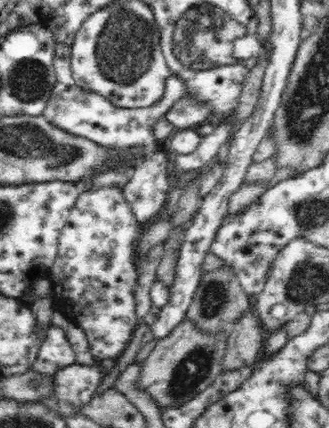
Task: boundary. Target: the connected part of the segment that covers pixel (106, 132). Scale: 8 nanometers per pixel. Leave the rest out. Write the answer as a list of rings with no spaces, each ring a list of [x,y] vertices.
[[[57,43],[54,53],[54,69],[57,82],[54,84],[50,99],[42,115],[49,122],[74,136],[94,141],[107,149],[134,149],[138,146],[148,152],[159,150],[163,143],[156,142],[152,136],[152,125],[164,116],[168,109],[188,92],[187,83],[180,75],[170,74],[166,80],[163,97],[154,105],[140,109],[124,109],[115,106],[102,95],[86,91],[76,85],[71,72],[71,49],[65,44]]]

